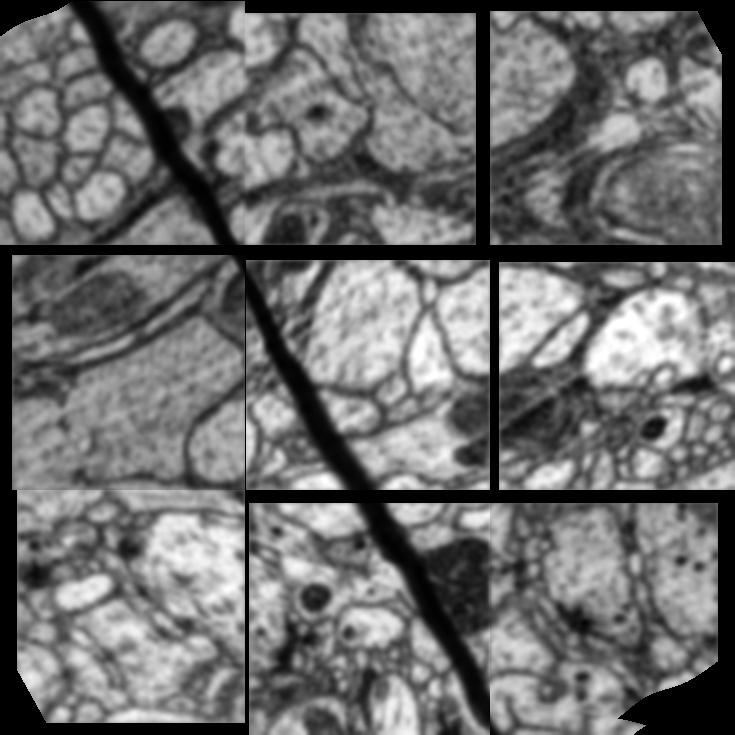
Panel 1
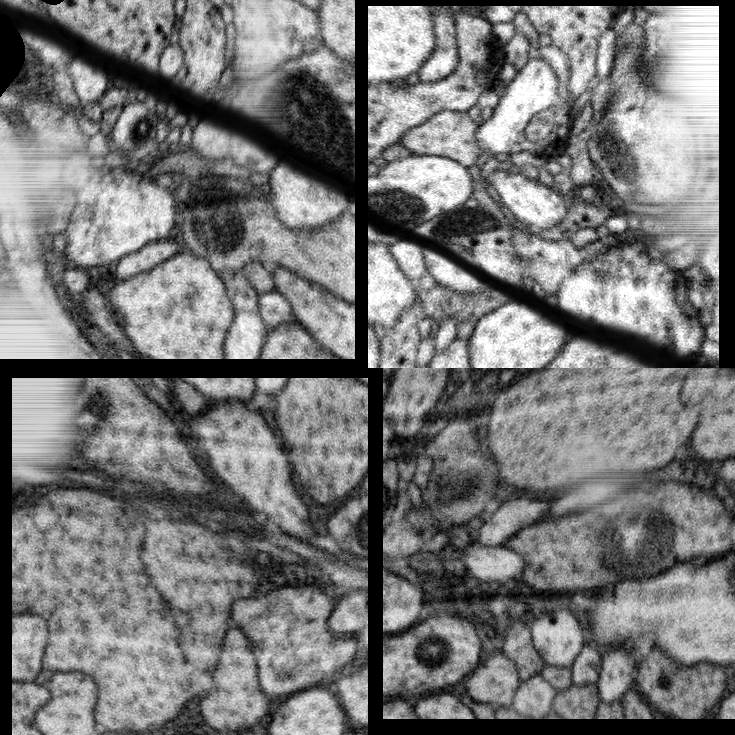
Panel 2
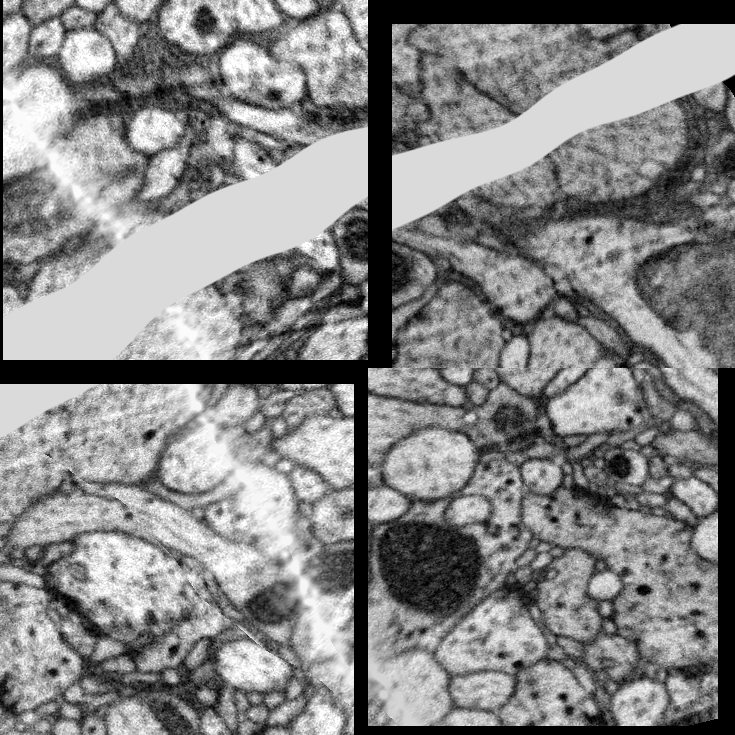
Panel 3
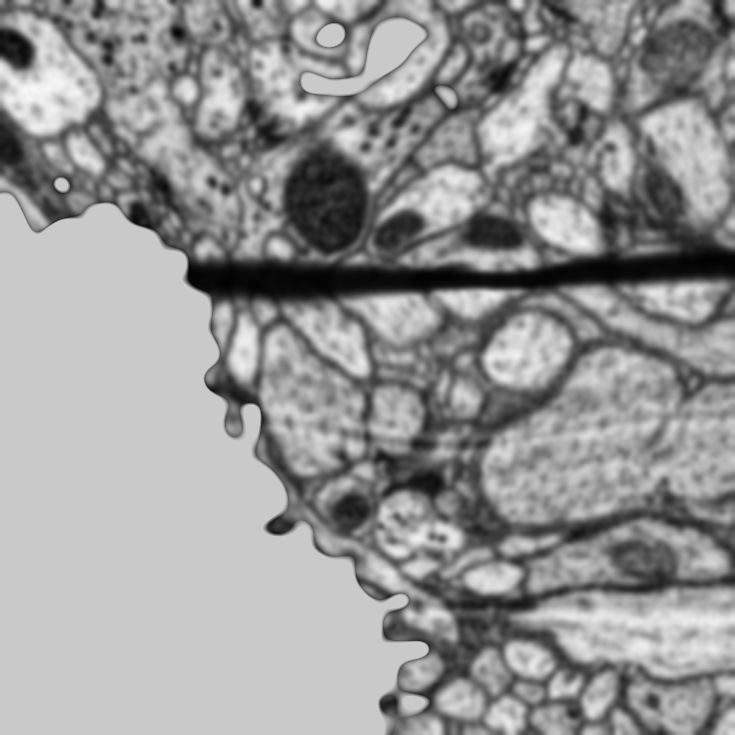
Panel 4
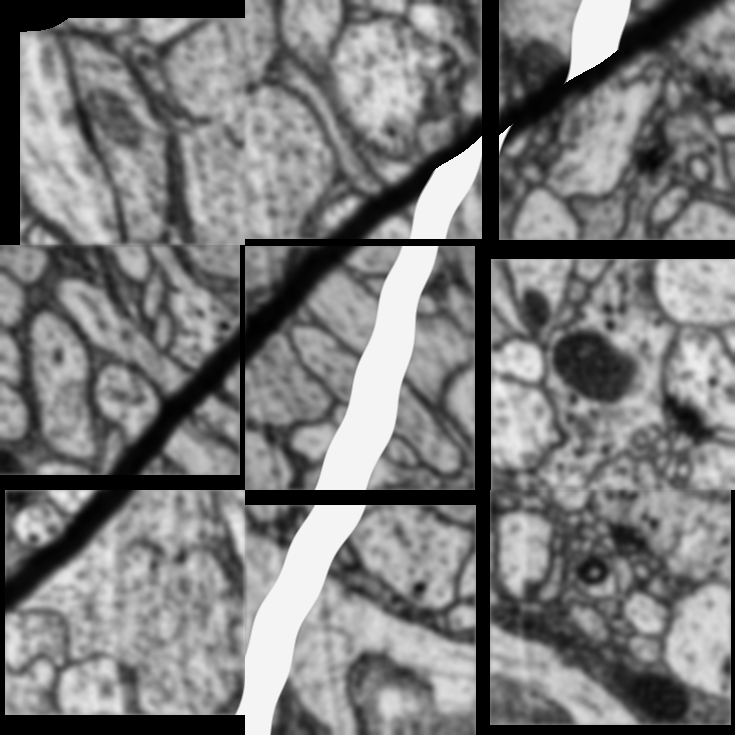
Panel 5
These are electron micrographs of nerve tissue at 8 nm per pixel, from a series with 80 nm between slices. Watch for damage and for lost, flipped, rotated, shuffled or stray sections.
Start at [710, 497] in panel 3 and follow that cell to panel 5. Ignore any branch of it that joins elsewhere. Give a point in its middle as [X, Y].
[646, 615]

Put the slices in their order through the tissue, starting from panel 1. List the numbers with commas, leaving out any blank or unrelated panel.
1, 2, 3, 4, 5

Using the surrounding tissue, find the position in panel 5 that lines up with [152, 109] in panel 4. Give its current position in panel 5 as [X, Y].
[701, 532]

